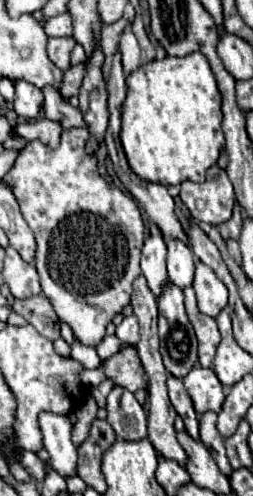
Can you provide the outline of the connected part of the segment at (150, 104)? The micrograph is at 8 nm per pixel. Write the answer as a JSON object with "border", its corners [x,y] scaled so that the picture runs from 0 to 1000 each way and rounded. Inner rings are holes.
{"border":[[[759,105],[727,117],[656,113],[648,121],[609,121],[553,133],[498,157],[498,202],[482,210],[482,262],[474,282],[498,306],[522,347],[577,367],[617,367],[640,375],[704,375],[727,363],[806,367],[814,343],[862,323],[889,292],[877,270],[877,222],[870,185],[822,121],[791,105]]]}

